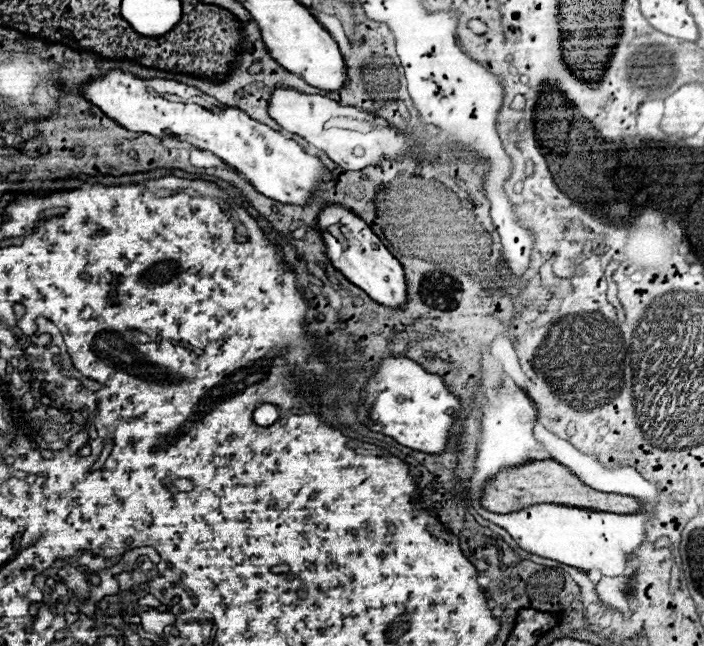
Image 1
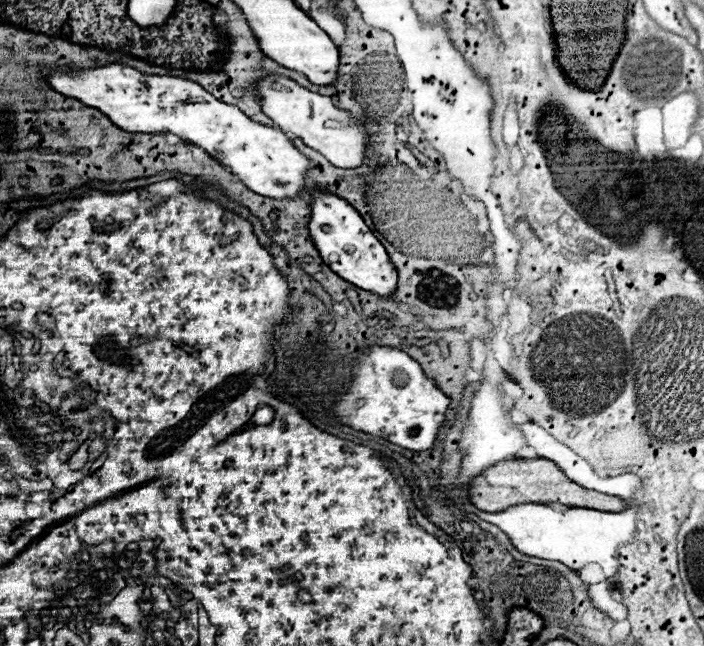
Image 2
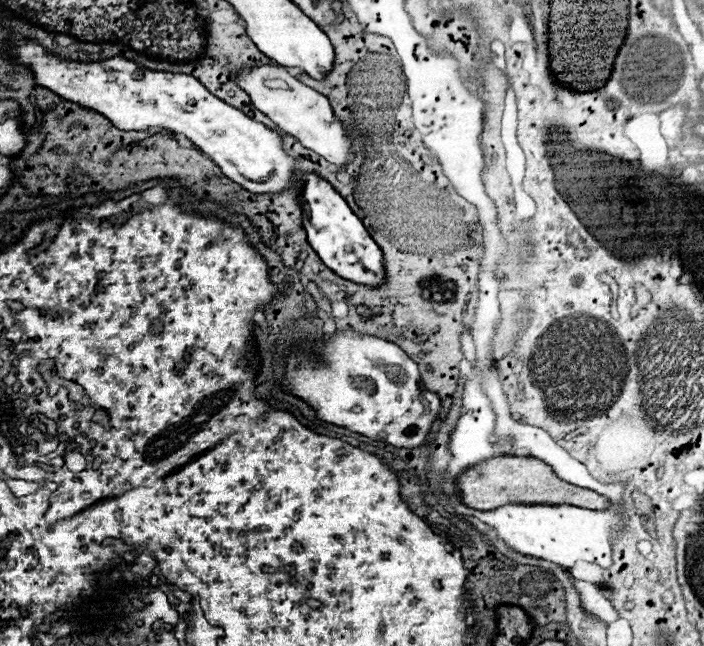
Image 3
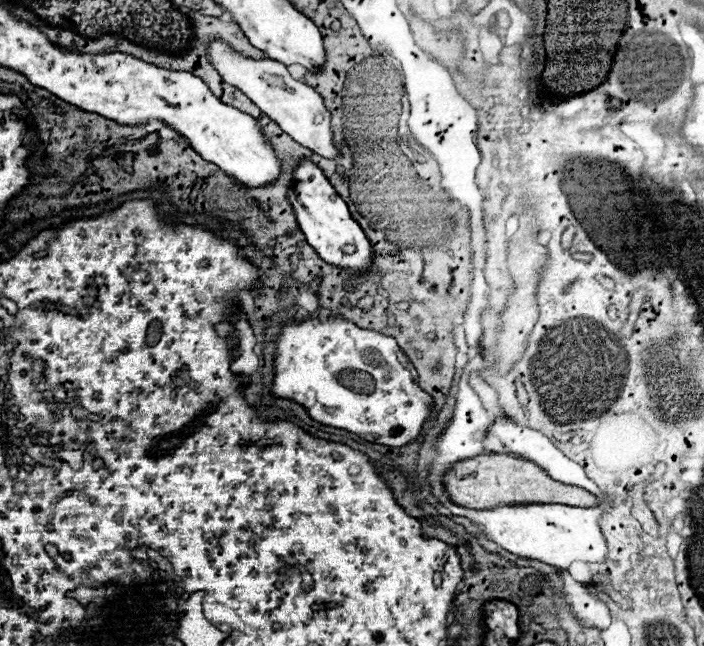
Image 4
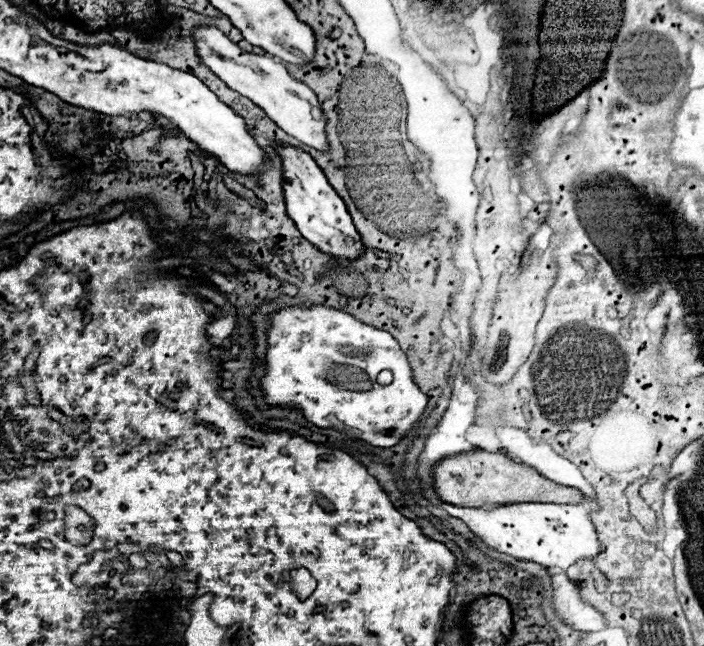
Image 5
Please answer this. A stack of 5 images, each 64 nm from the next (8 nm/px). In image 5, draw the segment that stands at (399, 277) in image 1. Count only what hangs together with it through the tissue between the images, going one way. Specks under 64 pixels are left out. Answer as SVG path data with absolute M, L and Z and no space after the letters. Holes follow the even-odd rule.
M280 146L276 148L284 160L284 198L290 218L296 222L296 228L302 236L312 242L320 252L336 258L336 260L358 260L364 254L364 242L352 224L352 218L336 194L336 190L328 184L324 172L314 162L314 158L298 148Z

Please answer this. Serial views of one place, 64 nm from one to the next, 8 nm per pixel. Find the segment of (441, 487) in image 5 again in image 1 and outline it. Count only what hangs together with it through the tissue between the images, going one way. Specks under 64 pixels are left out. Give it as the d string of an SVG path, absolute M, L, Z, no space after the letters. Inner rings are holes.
M540 460L534 464L524 464L524 468L510 468L510 472L500 472L484 490L482 506L490 512L506 514L506 512L518 512L534 504L570 504L570 506L582 506L582 508L594 508L602 512L616 512L616 514L634 514L644 508L644 502L634 496L622 496L622 494L606 494L598 492L590 486L586 486L576 474L572 474L566 466L554 462L554 460Z

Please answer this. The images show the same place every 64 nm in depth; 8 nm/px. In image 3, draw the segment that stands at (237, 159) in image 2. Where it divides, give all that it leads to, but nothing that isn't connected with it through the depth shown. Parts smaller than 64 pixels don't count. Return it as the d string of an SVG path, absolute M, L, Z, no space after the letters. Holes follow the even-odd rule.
M36 40L18 42L14 56L34 72L36 84L46 86L70 102L100 112L120 130L146 132L158 126L174 134L184 134L206 158L216 162L230 180L238 182L248 192L280 194L296 182L296 160L284 150L282 136L212 96L190 74L152 72L118 56L104 62L70 62L52 56Z

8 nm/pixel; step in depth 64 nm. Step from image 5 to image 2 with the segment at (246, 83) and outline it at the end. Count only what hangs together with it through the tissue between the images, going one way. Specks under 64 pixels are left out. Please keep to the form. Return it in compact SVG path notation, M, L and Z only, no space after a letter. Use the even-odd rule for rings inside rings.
M266 76L258 82L260 104L266 116L274 120L284 132L296 134L304 140L306 146L314 148L322 156L326 156L338 168L360 168L364 162L364 154L368 150L368 132L364 124L354 118L350 112L334 106L332 98L320 96L316 92L308 92L298 86L294 80L284 76Z

